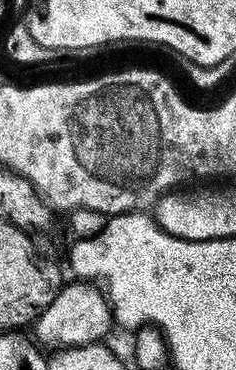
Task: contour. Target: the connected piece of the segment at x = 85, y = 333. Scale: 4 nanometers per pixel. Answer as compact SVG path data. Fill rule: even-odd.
M68 281L60 288L58 297L54 297L54 301L50 301L48 308L36 319L34 339L44 349L81 347L107 340L111 327L114 327L112 305L103 290L92 281Z

